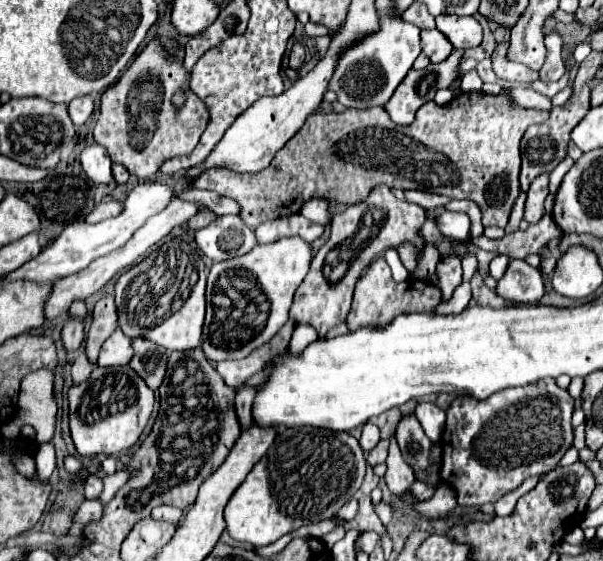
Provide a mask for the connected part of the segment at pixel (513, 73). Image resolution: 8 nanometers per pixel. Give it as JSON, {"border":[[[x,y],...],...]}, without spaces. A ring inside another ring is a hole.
{"border":[[[501,42],[495,46],[495,50],[491,54],[491,62],[493,62],[495,74],[501,80],[511,80],[511,82],[519,82],[519,84],[531,84],[531,82],[539,80],[539,72],[533,72],[525,64],[517,64],[507,58],[507,42]]]}

